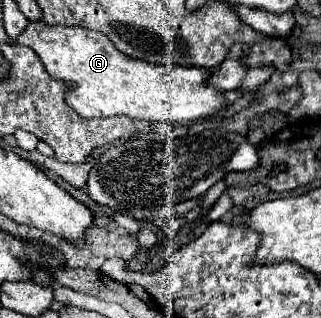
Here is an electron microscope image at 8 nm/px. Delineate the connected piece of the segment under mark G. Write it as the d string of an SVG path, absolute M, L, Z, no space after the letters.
M29 21L19 35L19 45L27 45L37 53L49 77L75 85L65 91L65 103L87 119L129 115L137 119L187 125L225 107L223 93L207 85L211 71L203 67L181 67L175 63L153 65L141 59L131 59L117 51L109 37L99 31Z

